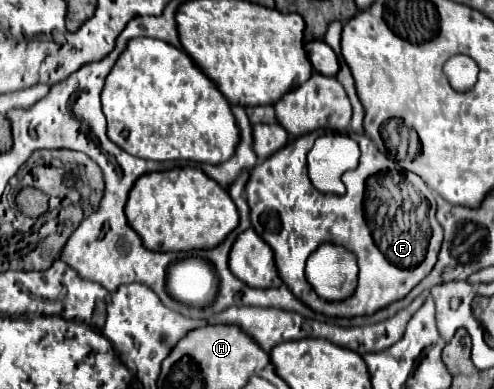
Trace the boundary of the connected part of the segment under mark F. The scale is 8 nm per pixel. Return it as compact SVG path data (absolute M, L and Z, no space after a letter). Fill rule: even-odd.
M314 131L314 133L302 135L298 139L292 139L280 151L270 155L262 165L256 165L252 169L250 181L246 185L248 205L250 205L250 213L252 213L252 227L272 247L274 261L276 261L282 281L306 307L310 307L316 313L324 313L328 317L374 315L376 311L388 307L390 303L406 297L412 291L412 287L416 287L434 269L438 251L442 245L442 227L436 221L436 197L416 173L398 169L398 165L394 161L390 161L386 155L382 155L368 135L356 135L362 157L360 157L360 165L356 167L356 177L348 179L346 195L336 197L336 195L320 193L308 181L308 171L306 171L308 147L312 147L320 135L322 135L322 131ZM326 241L334 241L338 245L348 247L352 253L356 253L358 267L360 267L358 287L356 287L354 295L350 299L346 299L344 303L336 303L336 305L320 299L314 293L314 289L306 283L306 277L304 277L304 267L306 267L308 255L312 251L316 251L316 247Z

